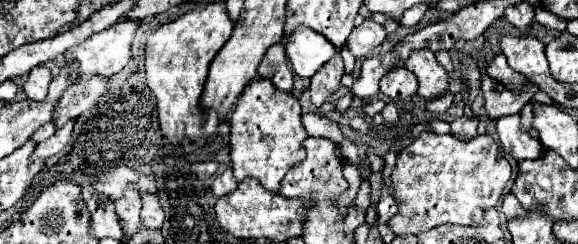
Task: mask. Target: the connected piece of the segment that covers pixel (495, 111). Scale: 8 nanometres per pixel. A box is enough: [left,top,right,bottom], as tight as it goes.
[482,76,538,120]

